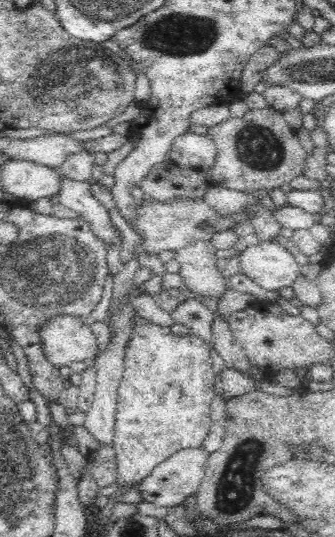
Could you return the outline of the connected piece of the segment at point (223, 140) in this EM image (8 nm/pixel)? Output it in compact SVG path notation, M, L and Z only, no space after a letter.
M268 107L250 109L244 116L230 117L220 124L209 126L207 135L216 143L216 160L211 168L214 185L222 185L232 190L249 192L250 190L265 190L279 188L288 184L296 176L303 174L304 163L308 153L302 147L294 128L284 121L283 113Z

